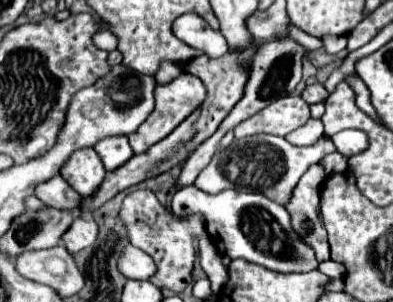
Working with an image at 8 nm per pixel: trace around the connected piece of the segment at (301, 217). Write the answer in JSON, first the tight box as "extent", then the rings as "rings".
{"extent":[287,165,329,261],"rings":[[[311,165],[299,179],[291,203],[287,203],[287,211],[291,213],[293,229],[303,235],[303,239],[315,249],[319,261],[329,259],[329,243],[327,231],[321,221],[319,211],[319,187],[325,179],[323,165]]]}

